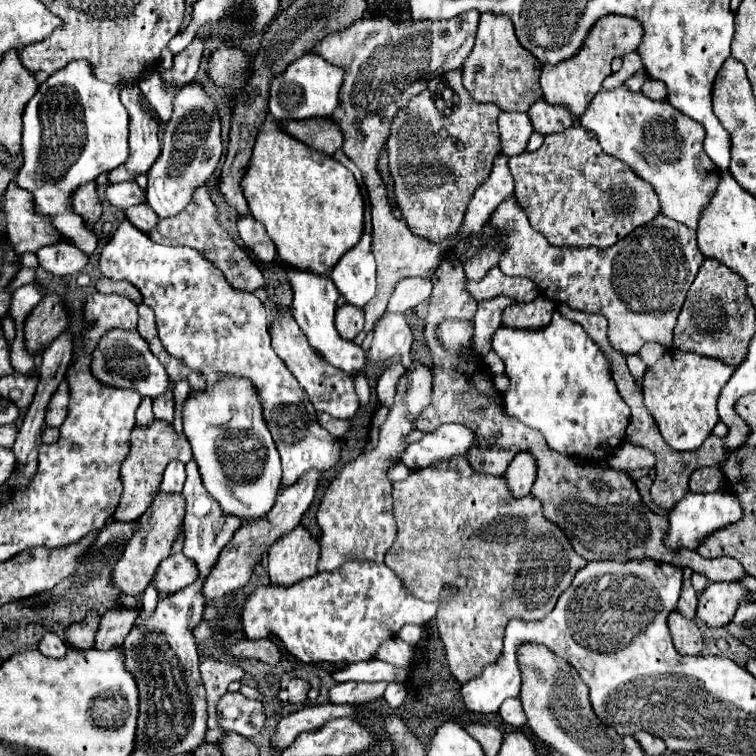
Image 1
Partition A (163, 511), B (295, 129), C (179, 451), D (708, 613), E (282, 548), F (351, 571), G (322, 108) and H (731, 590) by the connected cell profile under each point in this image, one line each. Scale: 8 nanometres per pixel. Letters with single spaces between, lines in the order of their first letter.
A
B
C
D H
E
F
G

